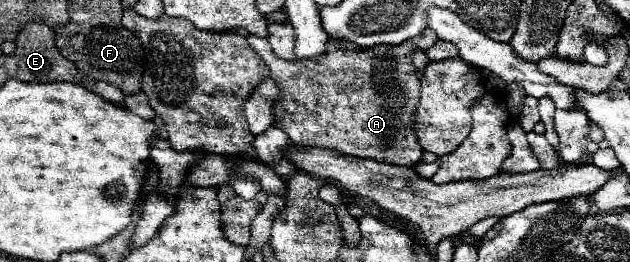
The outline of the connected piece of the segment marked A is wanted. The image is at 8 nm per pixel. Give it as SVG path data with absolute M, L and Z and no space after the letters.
M425 28L417 38L411 38L399 46L387 46L377 44L371 48L359 48L359 50L331 50L311 60L283 60L271 52L271 46L267 38L249 36L249 46L261 54L265 64L269 67L271 78L277 82L279 96L273 104L273 126L281 128L293 144L299 146L321 146L321 148L333 148L347 156L357 158L371 158L377 162L387 162L395 166L413 166L421 160L423 148L417 142L415 134L415 110L419 106L419 94L417 94L417 78L401 78L397 74L397 58L413 62L413 54L417 50L425 52L431 48L437 38L431 28Z

